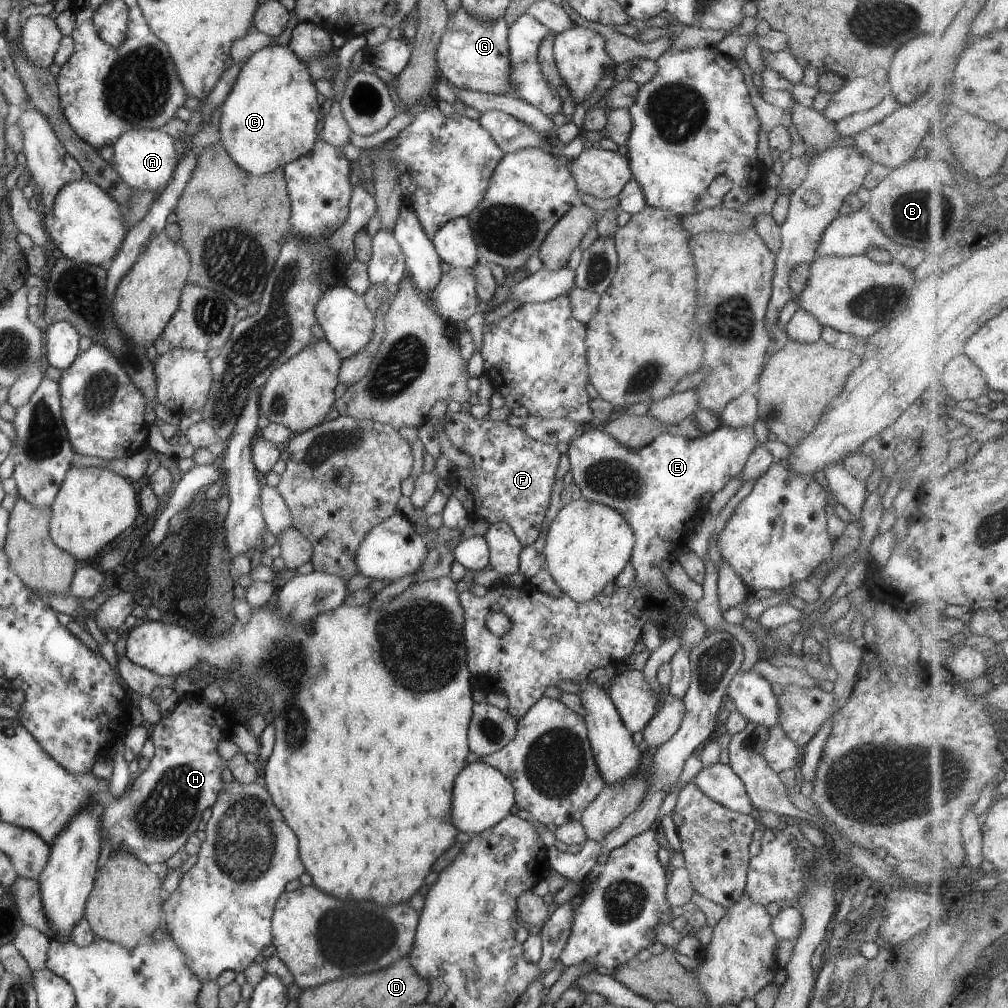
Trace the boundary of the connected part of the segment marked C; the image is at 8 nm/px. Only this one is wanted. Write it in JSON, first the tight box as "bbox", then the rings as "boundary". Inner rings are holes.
{"bbox":[219,45,321,177],"boundary":[[[268,45],[254,52],[239,69],[233,86],[219,106],[219,136],[227,154],[246,173],[255,177],[283,168],[290,160],[305,154],[316,141],[317,122],[321,106],[317,104],[317,90],[306,66],[287,45]]]}

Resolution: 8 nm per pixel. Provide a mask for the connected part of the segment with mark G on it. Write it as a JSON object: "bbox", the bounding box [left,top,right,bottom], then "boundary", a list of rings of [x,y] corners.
{"bbox":[435,6,511,95],"boundary":[[[460,6],[452,15],[448,15],[445,32],[435,49],[439,76],[443,76],[453,88],[494,95],[511,94],[507,31],[508,24],[503,17],[482,23]]]}

